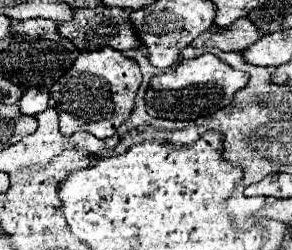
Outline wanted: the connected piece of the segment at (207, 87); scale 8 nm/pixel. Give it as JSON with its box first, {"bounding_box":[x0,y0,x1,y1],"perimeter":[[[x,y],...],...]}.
{"bounding_box":[146,53,250,119],"perimeter":[[[204,53],[194,59],[180,61],[174,69],[152,77],[150,87],[146,91],[146,107],[152,117],[164,119],[198,119],[232,103],[234,93],[244,89],[250,81],[250,75],[238,71],[218,59],[212,53]]]}

